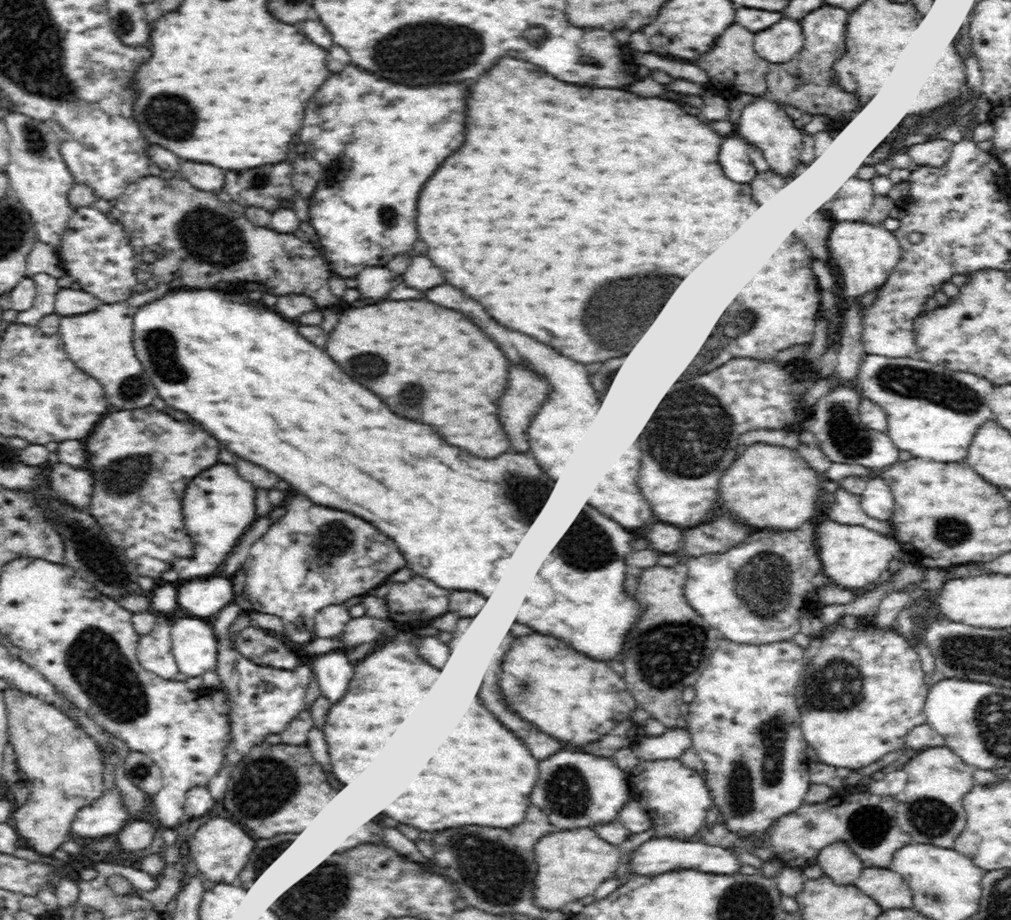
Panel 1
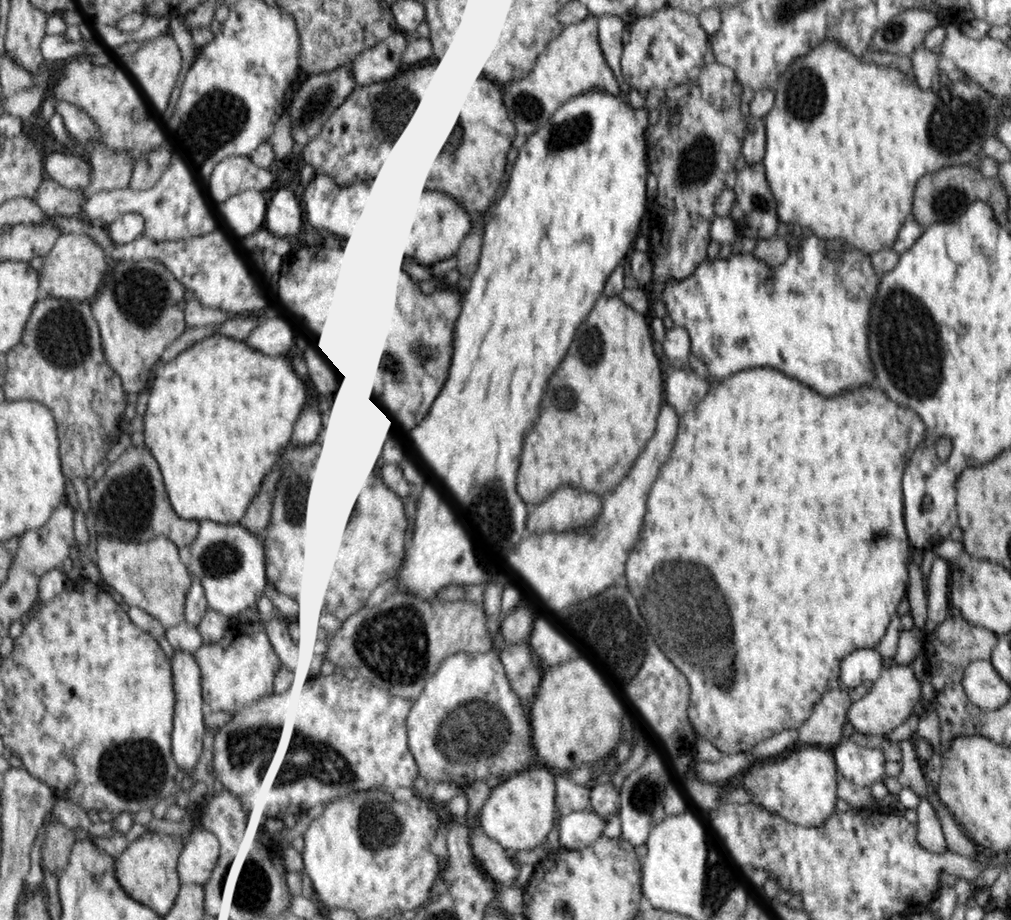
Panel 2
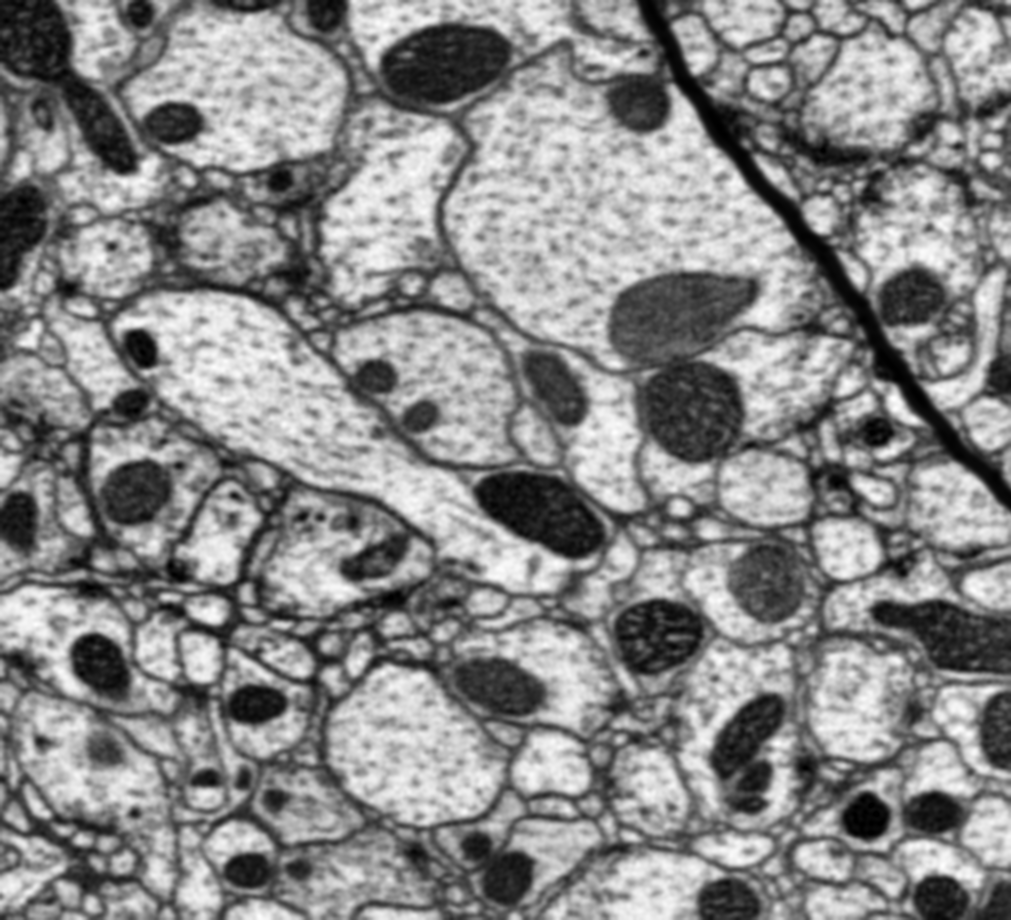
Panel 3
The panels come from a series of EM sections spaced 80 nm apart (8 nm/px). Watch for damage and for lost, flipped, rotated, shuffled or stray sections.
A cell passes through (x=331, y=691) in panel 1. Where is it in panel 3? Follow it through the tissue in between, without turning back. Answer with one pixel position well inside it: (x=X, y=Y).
(x=361, y=655)

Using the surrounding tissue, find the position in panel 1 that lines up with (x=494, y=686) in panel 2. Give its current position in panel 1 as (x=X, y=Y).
(x=722, y=565)

